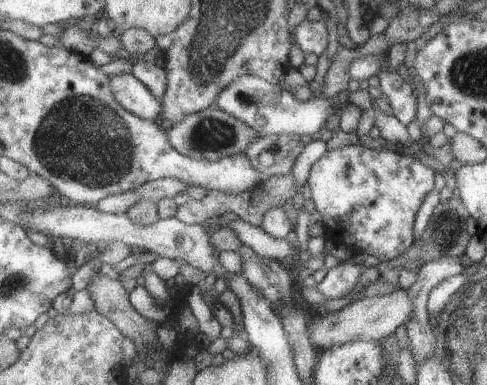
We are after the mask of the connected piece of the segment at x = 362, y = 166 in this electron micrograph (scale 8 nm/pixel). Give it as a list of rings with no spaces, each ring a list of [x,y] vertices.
[[[346,145],[340,149],[328,149],[324,156],[312,166],[307,182],[317,212],[322,215],[323,224],[329,238],[338,244],[344,244],[354,253],[366,253],[381,261],[398,258],[416,238],[413,230],[416,214],[425,196],[434,188],[435,166],[424,165],[406,152],[391,149],[371,150],[362,145]]]

